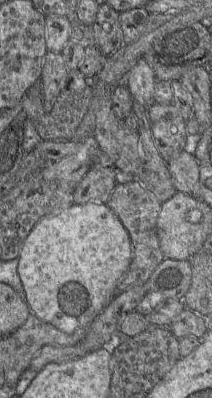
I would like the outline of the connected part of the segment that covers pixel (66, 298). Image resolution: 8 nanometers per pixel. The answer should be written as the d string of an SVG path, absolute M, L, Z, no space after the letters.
M73 203L69 208L63 210L59 214L45 216L37 222L37 224L26 237L18 259L19 263L17 271L24 288L24 299L27 302L32 314L36 315L40 320L53 325L59 330L67 334L72 334L80 327L90 326L94 319L104 310L104 308L116 295L117 284L128 270L132 260L132 244L127 229L124 227L118 216L107 206L106 203Z

